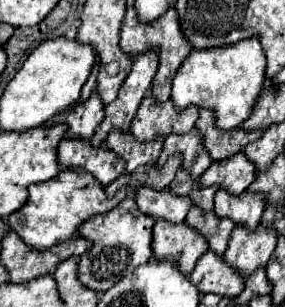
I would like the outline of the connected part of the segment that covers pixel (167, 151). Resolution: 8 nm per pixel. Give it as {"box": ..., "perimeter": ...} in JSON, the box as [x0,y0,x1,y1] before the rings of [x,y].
{"box":[158,129,212,179],"perimeter":[[[192,129],[190,133],[184,135],[168,135],[158,159],[158,167],[162,167],[168,157],[180,153],[182,155],[182,169],[186,169],[192,177],[200,179],[202,173],[208,169],[208,165],[212,163],[210,155],[206,149],[202,149],[202,139],[200,133],[196,129]]]}

